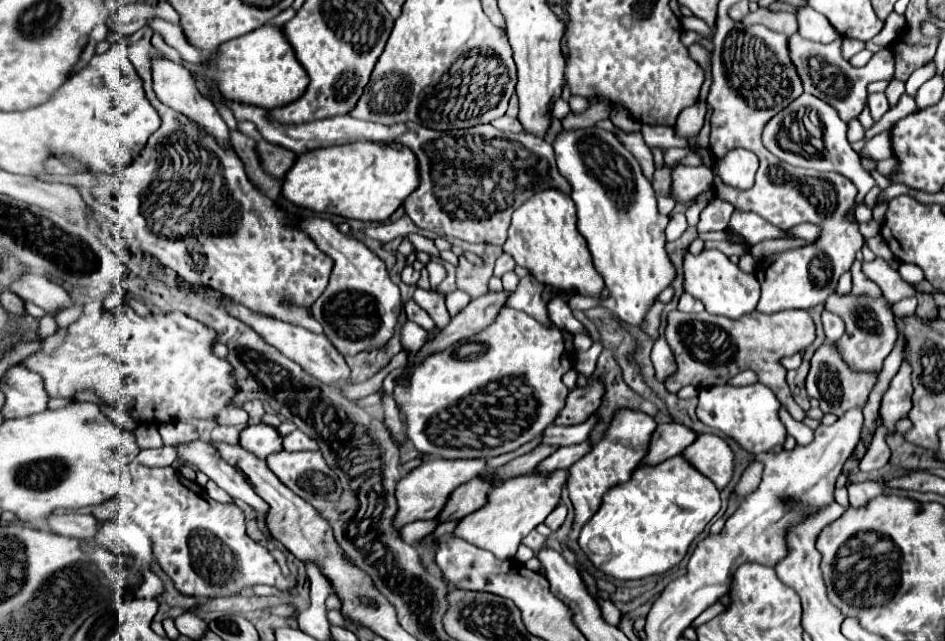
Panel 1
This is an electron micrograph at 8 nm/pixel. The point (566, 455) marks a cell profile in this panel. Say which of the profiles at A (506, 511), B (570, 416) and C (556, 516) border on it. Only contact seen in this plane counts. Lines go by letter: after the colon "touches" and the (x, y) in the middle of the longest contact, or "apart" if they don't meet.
A: touches (550, 472)
B: apart
C: apart

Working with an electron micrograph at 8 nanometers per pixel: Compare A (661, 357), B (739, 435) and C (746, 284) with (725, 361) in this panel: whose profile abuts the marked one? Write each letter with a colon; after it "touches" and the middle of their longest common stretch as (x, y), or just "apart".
A: touches (674, 357)
B: touches (771, 390)
C: touches (728, 317)

